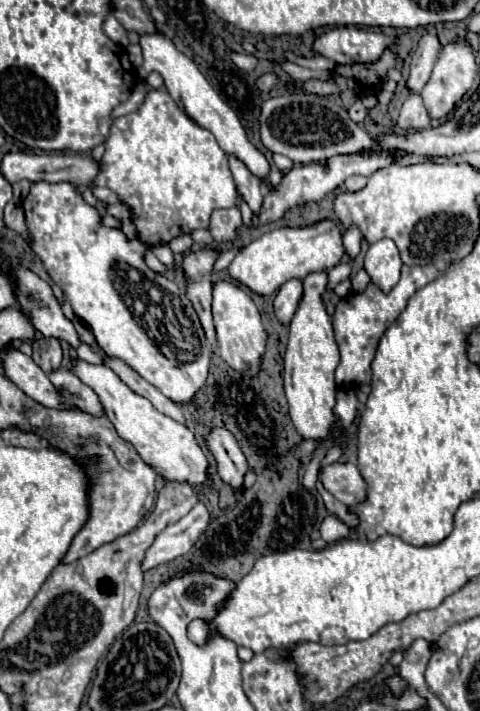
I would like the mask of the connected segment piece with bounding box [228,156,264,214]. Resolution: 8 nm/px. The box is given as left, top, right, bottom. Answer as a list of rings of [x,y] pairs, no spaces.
[[[228,156],[228,164],[230,164],[230,170],[232,170],[232,176],[234,176],[234,182],[236,182],[236,188],[238,188],[240,196],[248,202],[252,212],[258,214],[260,206],[262,206],[262,200],[264,200],[258,178],[252,176],[252,172],[248,172],[244,162],[236,160],[236,156]]]

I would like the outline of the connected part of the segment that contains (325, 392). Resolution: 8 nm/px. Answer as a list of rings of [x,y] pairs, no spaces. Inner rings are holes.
[[[312,272],[302,280],[302,286],[304,286],[302,298],[288,328],[290,334],[284,354],[284,390],[290,406],[290,418],[296,430],[300,432],[300,436],[312,440],[324,440],[326,436],[330,436],[330,426],[336,420],[334,370],[340,362],[338,346],[332,332],[332,322],[322,300],[322,294],[326,292],[328,286],[328,274]]]

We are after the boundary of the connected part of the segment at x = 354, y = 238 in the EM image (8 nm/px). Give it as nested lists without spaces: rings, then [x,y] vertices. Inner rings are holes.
[[[348,226],[346,232],[344,232],[344,248],[346,248],[346,254],[350,258],[356,258],[358,252],[360,252],[360,240],[362,240],[362,234],[356,226]]]

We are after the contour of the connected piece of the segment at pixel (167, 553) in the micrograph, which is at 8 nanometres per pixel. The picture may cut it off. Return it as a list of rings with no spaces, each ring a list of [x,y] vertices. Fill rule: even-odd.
[[[198,502],[184,518],[180,518],[176,524],[170,524],[156,536],[156,540],[144,554],[142,572],[166,564],[188,552],[194,546],[194,542],[202,536],[202,532],[206,532],[208,522],[210,512],[202,502]]]

